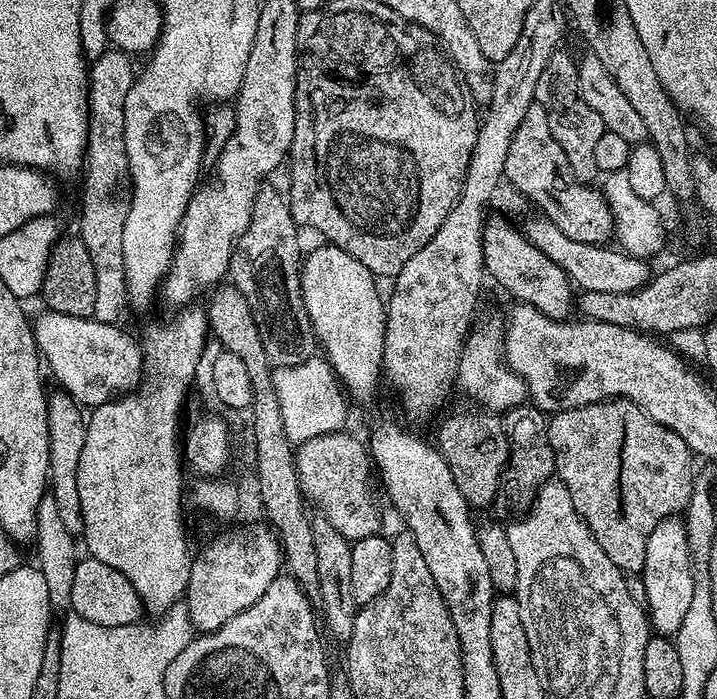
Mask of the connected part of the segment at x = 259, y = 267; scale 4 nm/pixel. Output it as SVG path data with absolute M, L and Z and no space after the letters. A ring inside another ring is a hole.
M261 187L254 198L250 226L246 226L232 250L228 276L242 298L250 302L258 334L262 334L262 346L266 346L268 363L277 368L292 367L315 357L318 341L312 329L310 314L306 314L306 302L302 298L302 251L300 240L296 237L298 225L292 217L285 193L281 189L279 192L276 188L268 187Z

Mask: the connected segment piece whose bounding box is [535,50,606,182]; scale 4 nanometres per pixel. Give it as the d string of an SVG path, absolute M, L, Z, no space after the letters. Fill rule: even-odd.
M557 50L550 54L542 74L538 74L535 103L546 110L550 134L554 134L558 146L562 146L562 154L566 154L566 162L570 162L574 178L592 182L598 176L594 166L594 149L598 138L602 138L606 129L602 118L598 118L598 114L594 114L594 110L590 110L590 106L586 106L586 102L580 97L580 69L577 57L572 57L564 51Z

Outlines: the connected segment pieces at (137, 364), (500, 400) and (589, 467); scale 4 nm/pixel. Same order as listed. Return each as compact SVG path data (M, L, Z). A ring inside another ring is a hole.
M47 310L41 312L41 316L32 324L36 351L40 353L47 371L49 368L53 378L60 383L57 385L75 398L77 404L105 404L133 391L144 371L144 351L137 341L135 344L123 332L122 327L103 324L91 316L74 318L70 314Z
M484 320L469 331L464 341L464 352L460 356L458 384L465 388L481 409L493 414L507 413L510 408L521 407L529 399L528 387L504 358L504 330L501 321Z
M623 398L555 413L548 421L548 437L556 455L555 475L570 490L574 510L594 534L598 546L606 550L606 558L625 574L643 573L646 542L654 534L654 526L668 516L683 513L691 502L694 453L674 430L654 422L635 402Z

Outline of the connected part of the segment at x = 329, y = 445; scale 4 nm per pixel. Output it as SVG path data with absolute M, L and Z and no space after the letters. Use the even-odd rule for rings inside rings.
M347 431L327 433L324 436L310 438L295 449L296 469L300 479L300 491L309 505L317 504L319 515L326 517L332 526L346 539L361 540L377 535L380 528L380 508L376 505L376 496L372 493L374 484L374 465L369 449L356 436L347 436Z

